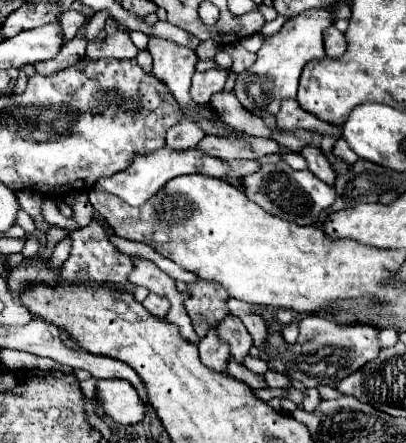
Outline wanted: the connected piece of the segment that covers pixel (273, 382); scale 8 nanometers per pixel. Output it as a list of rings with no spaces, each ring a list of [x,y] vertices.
[[[268,371],[266,375],[264,375],[264,379],[266,379],[266,383],[270,385],[270,387],[290,387],[290,379],[286,377],[286,375],[280,375],[280,373],[274,373],[274,371]]]

